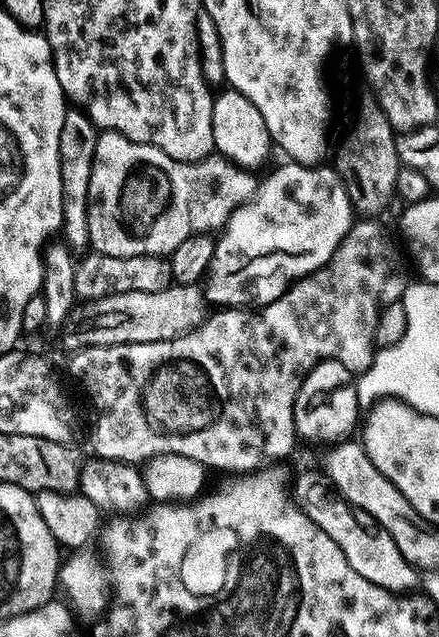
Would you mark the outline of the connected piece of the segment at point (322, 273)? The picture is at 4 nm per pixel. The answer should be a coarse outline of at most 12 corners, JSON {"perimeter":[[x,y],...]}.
{"perimeter":[[379,221],[258,309],[71,358],[96,456],[246,473],[409,282]]}

